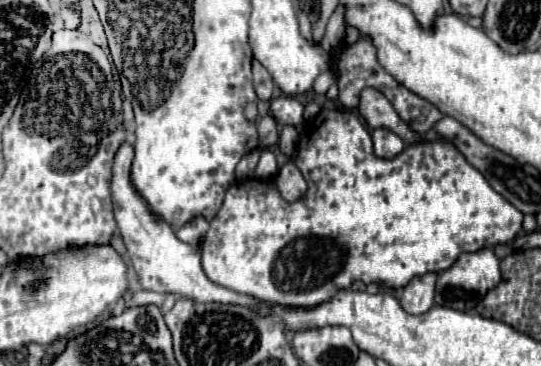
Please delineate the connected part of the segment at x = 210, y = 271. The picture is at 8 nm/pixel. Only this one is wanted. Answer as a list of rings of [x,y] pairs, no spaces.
[[[322,109],[316,115],[316,119],[312,119],[306,125],[306,133],[300,139],[298,153],[296,153],[296,167],[302,171],[302,175],[308,181],[306,197],[302,201],[296,201],[296,203],[286,203],[280,197],[276,185],[272,181],[264,181],[264,179],[238,181],[228,189],[224,205],[218,211],[218,215],[210,221],[210,229],[208,229],[206,239],[202,243],[202,269],[204,269],[206,277],[212,283],[222,285],[222,287],[232,289],[232,291],[242,293],[242,295],[252,295],[264,305],[282,305],[282,307],[288,307],[288,309],[298,309],[298,307],[312,309],[312,307],[316,307],[324,301],[330,301],[340,289],[348,289],[350,281],[364,281],[366,285],[368,283],[378,283],[378,285],[382,283],[390,289],[398,289],[398,287],[408,285],[408,281],[412,277],[424,275],[428,271],[438,273],[438,271],[448,269],[460,253],[474,253],[474,251],[480,251],[480,249],[486,249],[486,247],[510,243],[522,231],[524,213],[520,213],[510,201],[504,201],[504,197],[500,197],[500,193],[496,193],[488,185],[486,177],[478,169],[472,169],[472,165],[468,165],[466,157],[456,149],[456,145],[452,141],[436,139],[436,141],[414,143],[414,145],[406,147],[400,155],[396,155],[392,159],[376,157],[374,147],[372,147],[370,131],[354,111]]]

